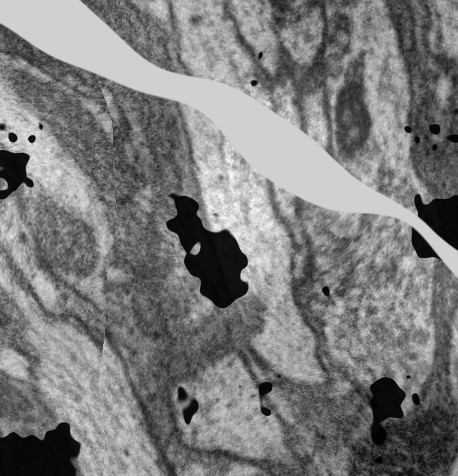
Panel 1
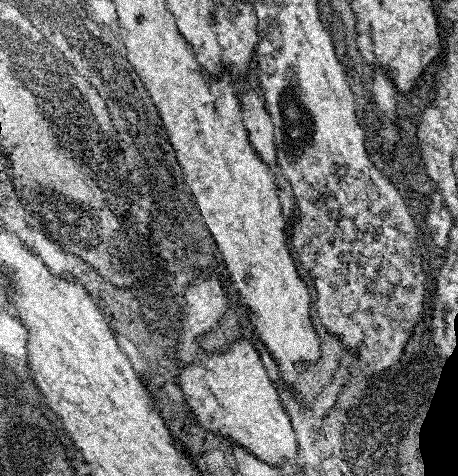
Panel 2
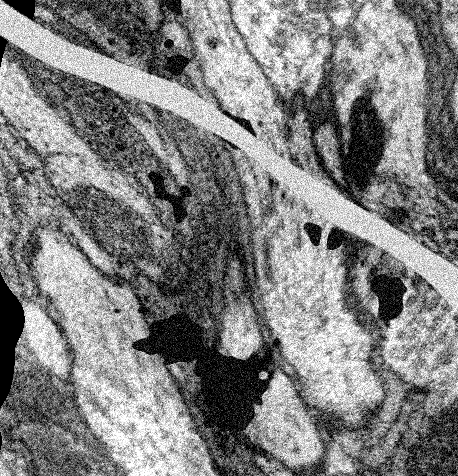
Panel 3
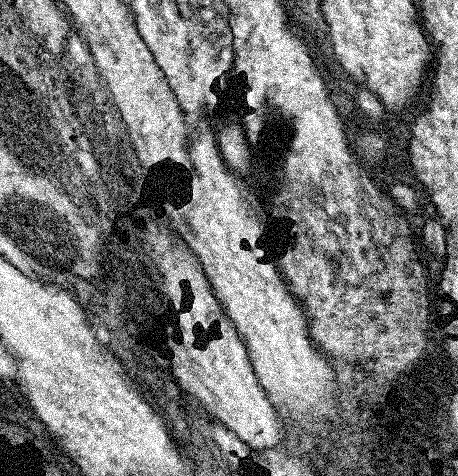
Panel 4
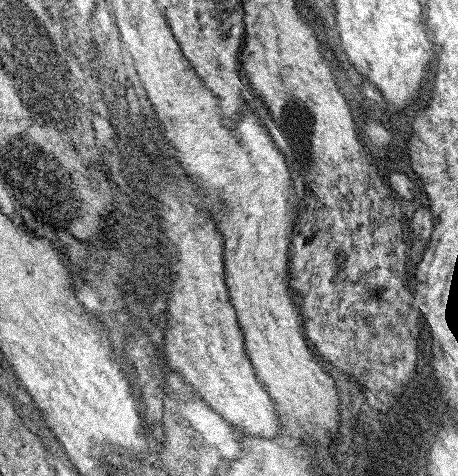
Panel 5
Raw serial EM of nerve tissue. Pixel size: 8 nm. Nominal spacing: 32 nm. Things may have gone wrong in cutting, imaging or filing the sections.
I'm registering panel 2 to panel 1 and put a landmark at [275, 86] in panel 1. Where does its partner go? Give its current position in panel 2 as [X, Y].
[214, 80]

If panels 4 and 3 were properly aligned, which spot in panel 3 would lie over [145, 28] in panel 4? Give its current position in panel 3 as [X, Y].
[239, 17]

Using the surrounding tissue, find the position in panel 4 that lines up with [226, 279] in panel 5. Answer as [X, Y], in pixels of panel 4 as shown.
[215, 292]

